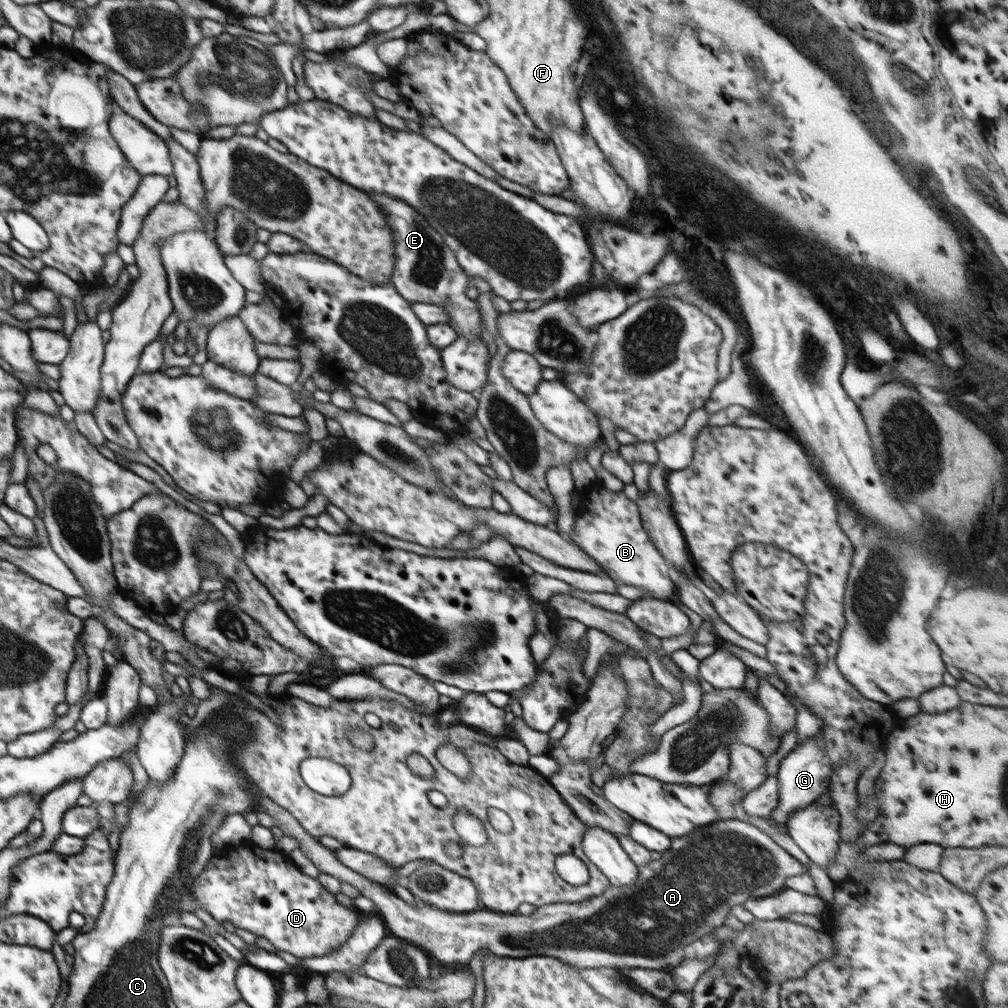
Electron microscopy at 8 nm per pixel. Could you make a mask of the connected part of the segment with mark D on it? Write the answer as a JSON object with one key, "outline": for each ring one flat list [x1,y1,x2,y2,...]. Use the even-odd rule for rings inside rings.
{"outline":[[252,843,237,846,228,856,210,859,195,878,191,893,198,907,207,910,218,922,232,922,236,928,249,930,268,940,276,949,290,952,298,958,321,957,346,944,364,914,354,906,340,905,334,894,330,894,317,878,304,874,287,855]]}

